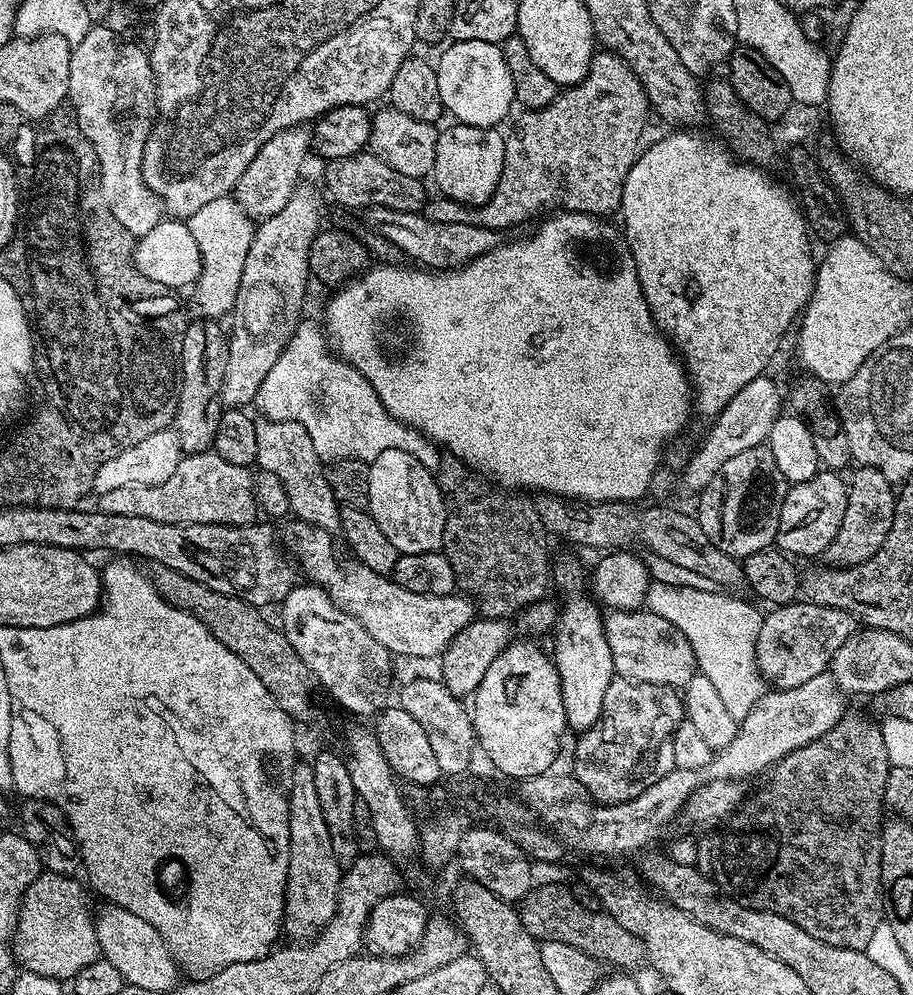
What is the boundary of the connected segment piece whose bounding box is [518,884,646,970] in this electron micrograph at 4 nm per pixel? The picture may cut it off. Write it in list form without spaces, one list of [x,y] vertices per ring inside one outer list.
[[[544,884],[533,887],[524,897],[518,908],[522,926],[537,941],[557,940],[566,942],[570,946],[580,948],[588,956],[593,956],[598,962],[606,960],[610,964],[617,964],[617,969],[632,970],[639,960],[645,959],[644,944],[626,926],[618,923],[606,911],[595,912],[586,910],[578,898],[574,898],[571,887],[563,888],[560,884]]]

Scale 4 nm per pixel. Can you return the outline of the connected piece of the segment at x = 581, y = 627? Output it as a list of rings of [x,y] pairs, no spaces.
[[[572,596],[564,605],[559,605],[554,629],[556,641],[550,647],[550,656],[562,686],[566,722],[576,734],[585,732],[600,717],[602,698],[606,698],[606,686],[610,686],[615,671],[604,633],[604,616],[595,599],[585,596]]]

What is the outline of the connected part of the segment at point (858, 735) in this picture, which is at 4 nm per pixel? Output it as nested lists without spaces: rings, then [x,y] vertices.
[[[845,714],[839,722],[837,722],[832,729],[826,734],[822,734],[822,738],[818,738],[814,742],[810,742],[806,746],[802,746],[798,750],[794,750],[788,756],[784,756],[772,765],[770,771],[767,773],[768,781],[757,790],[756,793],[749,795],[747,799],[736,809],[731,816],[726,820],[723,825],[724,833],[720,836],[720,849],[716,852],[716,861],[712,864],[710,869],[711,875],[714,877],[717,884],[720,886],[721,892],[725,892],[727,896],[732,896],[742,906],[750,906],[754,910],[766,910],[774,914],[782,914],[782,918],[790,918],[790,922],[794,922],[798,926],[802,926],[802,930],[806,930],[806,934],[810,934],[814,938],[818,938],[822,942],[826,942],[835,948],[849,948],[850,950],[858,950],[859,952],[865,951],[869,946],[868,943],[876,936],[876,931],[879,930],[880,924],[882,928],[882,921],[886,916],[886,909],[884,906],[884,891],[882,890],[882,842],[880,841],[880,825],[886,819],[886,805],[884,802],[884,791],[886,790],[886,782],[888,781],[888,751],[886,750],[886,738],[882,738],[882,727],[879,723],[875,724],[872,720],[867,720],[864,716],[852,716],[852,714]]]

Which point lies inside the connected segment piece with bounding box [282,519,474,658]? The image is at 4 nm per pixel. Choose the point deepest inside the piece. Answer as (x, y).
(406, 624)

